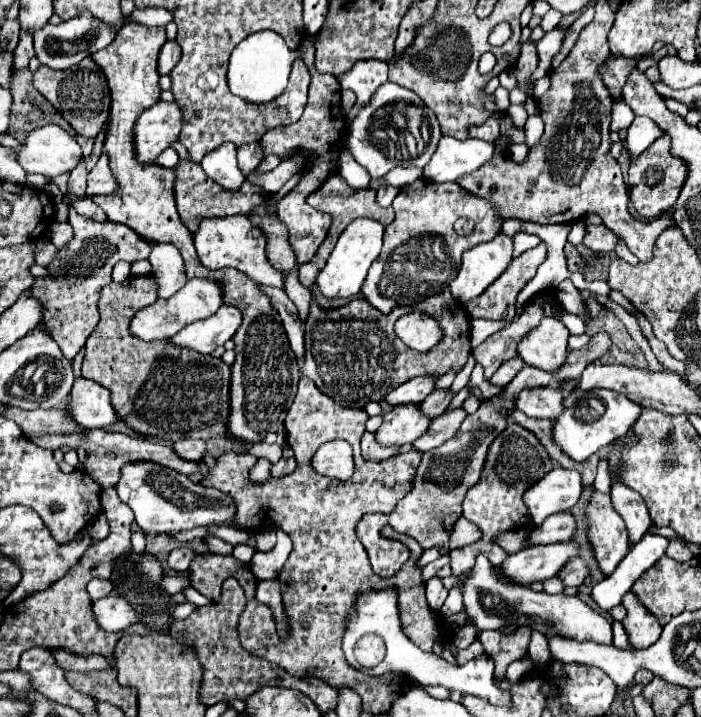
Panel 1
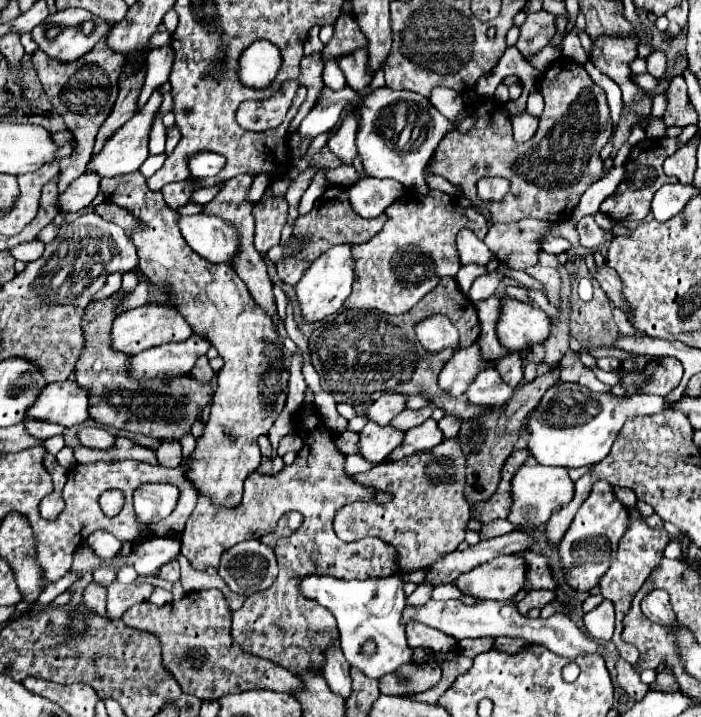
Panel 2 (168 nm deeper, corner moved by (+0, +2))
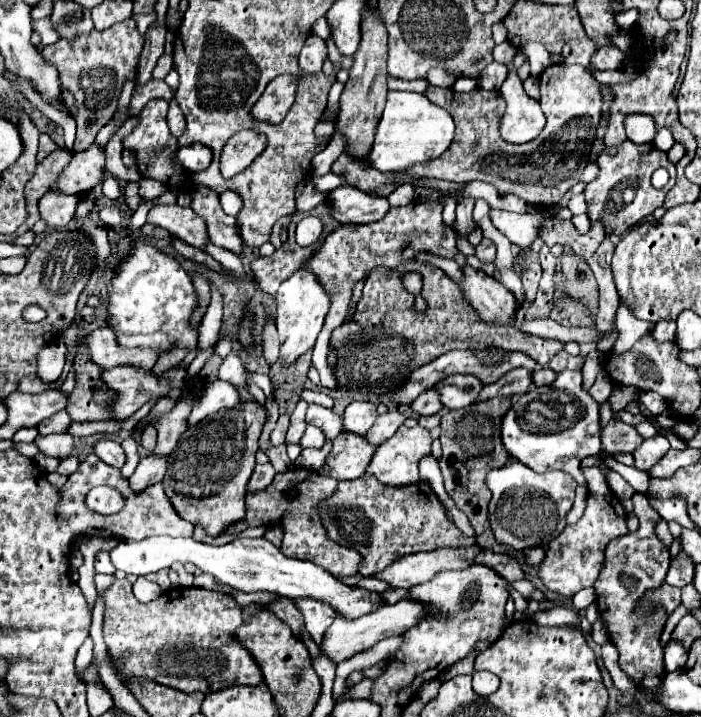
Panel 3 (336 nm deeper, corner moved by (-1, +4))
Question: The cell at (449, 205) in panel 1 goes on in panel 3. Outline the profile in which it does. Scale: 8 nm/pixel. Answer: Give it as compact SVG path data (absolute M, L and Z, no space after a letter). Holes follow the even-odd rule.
M413 200L403 208L391 208L385 218L371 222L371 224L359 224L359 226L347 226L341 224L335 232L327 234L321 248L307 260L305 270L311 270L319 282L323 282L323 288L327 294L331 294L331 310L325 318L323 330L315 342L313 348L313 366L317 368L321 376L321 386L327 390L337 390L335 376L327 366L327 352L329 352L329 340L331 332L343 324L351 300L353 286L363 280L375 266L387 266L397 268L399 264L413 260L417 252L427 250L443 258L453 258L457 254L455 248L455 232L443 224L441 220L443 206L439 206L439 200Z

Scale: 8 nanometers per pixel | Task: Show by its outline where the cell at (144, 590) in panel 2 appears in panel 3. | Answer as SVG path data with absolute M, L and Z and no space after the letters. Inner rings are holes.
M87 638L87 640L83 642L83 646L79 648L77 660L75 660L75 674L77 674L79 680L83 680L83 674L85 674L85 670L89 668L91 658L93 658L93 640Z

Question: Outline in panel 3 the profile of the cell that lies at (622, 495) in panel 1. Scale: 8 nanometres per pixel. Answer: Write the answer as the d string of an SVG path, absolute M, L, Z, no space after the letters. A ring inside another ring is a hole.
M633 494L633 514L639 518L639 530L615 538L607 544L603 570L595 582L597 606L601 620L609 630L609 640L619 650L619 666L633 680L639 690L659 688L665 678L661 632L667 622L667 614L662 607L656 607L652 614L641 617L636 614L637 602L645 592L657 590L669 568L669 550L659 542L655 534L655 524L659 514L649 506L645 494Z

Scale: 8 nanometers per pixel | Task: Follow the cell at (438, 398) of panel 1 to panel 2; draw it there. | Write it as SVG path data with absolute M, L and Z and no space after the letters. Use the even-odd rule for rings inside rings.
M424 406L424 408L418 408L418 410L410 410L406 408L404 412L400 412L390 424L396 426L396 428L402 428L402 430L410 430L414 426L420 426L424 420L428 420L432 416L434 408L432 406Z

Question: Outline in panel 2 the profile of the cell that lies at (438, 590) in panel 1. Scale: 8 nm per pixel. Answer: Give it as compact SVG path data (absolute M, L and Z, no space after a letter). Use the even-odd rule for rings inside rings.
M438 584L438 586L434 586L432 598L434 598L434 600L448 600L448 598L460 598L460 592L458 592L456 584Z

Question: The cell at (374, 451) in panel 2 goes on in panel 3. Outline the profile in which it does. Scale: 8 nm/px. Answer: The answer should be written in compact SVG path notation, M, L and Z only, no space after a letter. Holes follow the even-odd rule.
M339 434L333 440L333 448L327 456L329 478L335 480L353 480L365 474L365 468L371 462L375 446L371 446L359 434Z

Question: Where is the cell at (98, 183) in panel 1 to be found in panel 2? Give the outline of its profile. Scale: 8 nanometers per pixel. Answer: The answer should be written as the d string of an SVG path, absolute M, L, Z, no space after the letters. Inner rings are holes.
M94 172L82 174L74 184L68 186L64 194L60 194L58 206L60 212L78 212L86 208L98 194L100 190L100 176L94 176Z

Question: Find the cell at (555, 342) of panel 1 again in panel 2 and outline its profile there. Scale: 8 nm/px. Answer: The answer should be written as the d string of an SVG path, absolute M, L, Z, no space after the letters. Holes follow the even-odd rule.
M504 296L498 320L498 338L506 350L524 358L532 344L544 344L548 340L550 328L552 322L542 308Z

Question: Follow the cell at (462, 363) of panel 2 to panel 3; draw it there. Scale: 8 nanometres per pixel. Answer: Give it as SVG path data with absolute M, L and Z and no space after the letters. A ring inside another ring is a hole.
M425 390L411 402L411 410L419 416L433 416L441 410L441 402L435 390Z

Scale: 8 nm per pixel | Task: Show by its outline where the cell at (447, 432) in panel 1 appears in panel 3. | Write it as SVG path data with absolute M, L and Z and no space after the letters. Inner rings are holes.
M399 426L399 430L389 440L385 440L381 446L375 448L375 454L373 454L371 464L367 466L365 474L379 478L379 482L385 486L415 484L415 482L419 482L419 460L425 454L431 454L429 430L425 430L421 426L413 426L413 428Z

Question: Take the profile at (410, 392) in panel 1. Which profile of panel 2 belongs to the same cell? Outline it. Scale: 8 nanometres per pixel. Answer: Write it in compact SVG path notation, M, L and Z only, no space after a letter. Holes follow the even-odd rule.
M384 394L368 408L366 418L374 420L376 424L390 424L390 420L406 408L406 400L406 394Z

